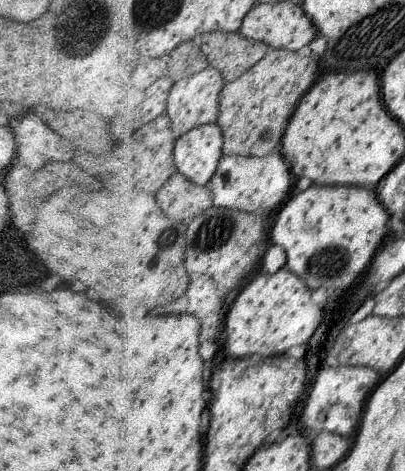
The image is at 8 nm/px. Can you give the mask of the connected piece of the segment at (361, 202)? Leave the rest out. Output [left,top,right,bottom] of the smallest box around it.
[273,186,387,291]

